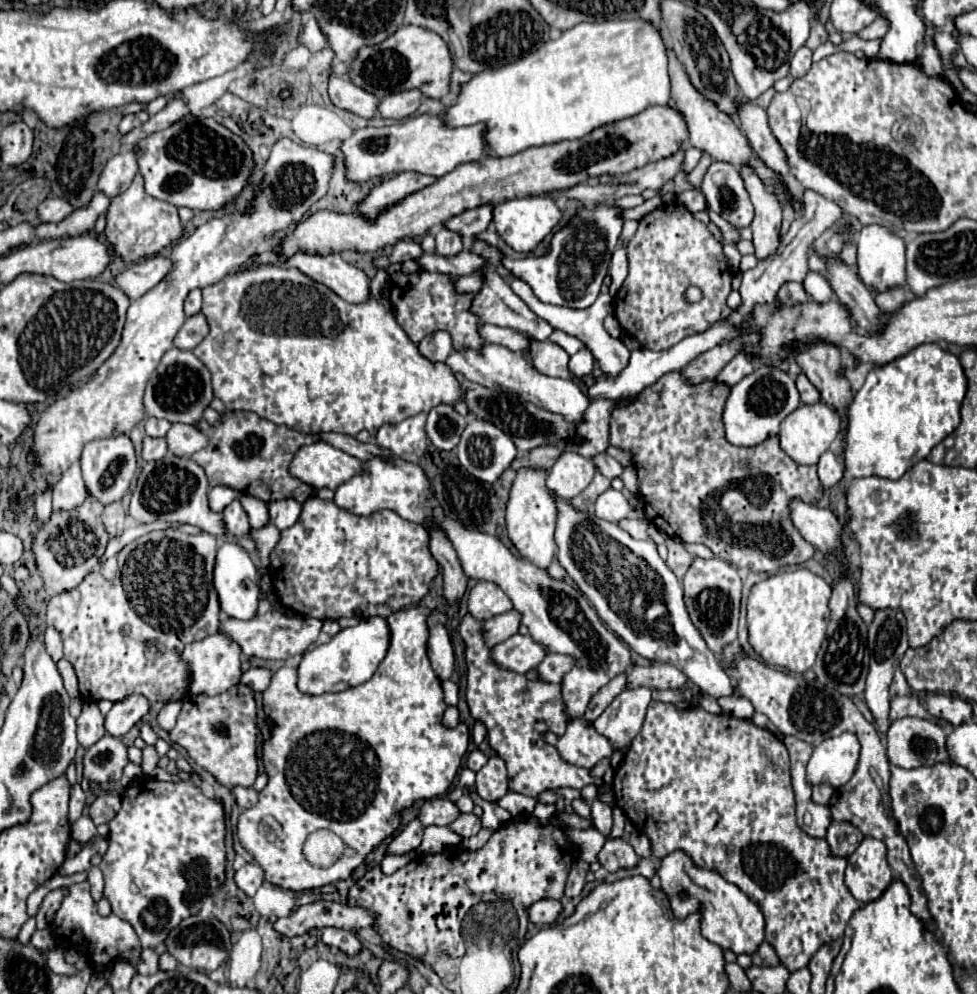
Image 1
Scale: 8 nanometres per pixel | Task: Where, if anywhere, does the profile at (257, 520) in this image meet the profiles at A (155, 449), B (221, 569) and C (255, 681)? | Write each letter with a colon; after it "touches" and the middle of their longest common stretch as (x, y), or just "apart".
A: apart
B: apart
C: apart

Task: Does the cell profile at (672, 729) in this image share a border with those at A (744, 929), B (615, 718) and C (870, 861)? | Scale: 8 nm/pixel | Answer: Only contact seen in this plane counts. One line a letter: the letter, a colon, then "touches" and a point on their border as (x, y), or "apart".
A: touches (726, 881)
B: touches (642, 724)
C: touches (848, 887)

